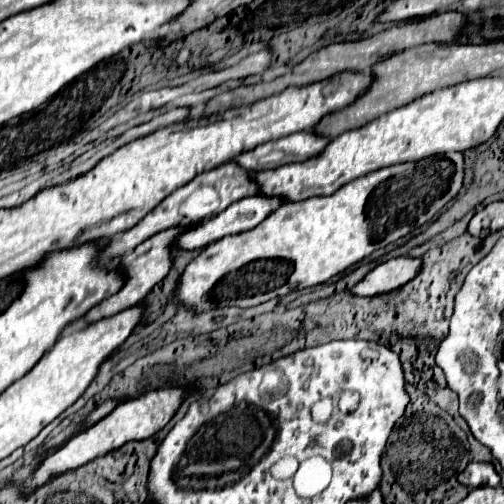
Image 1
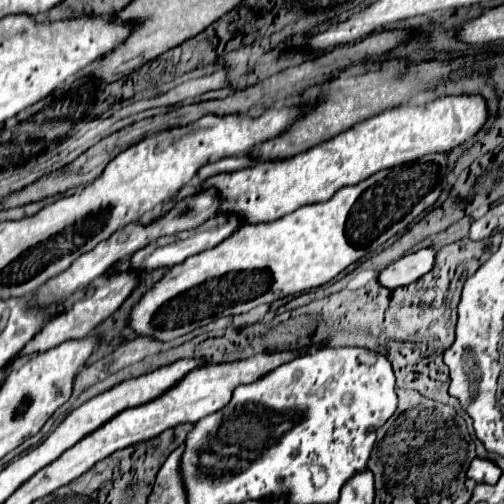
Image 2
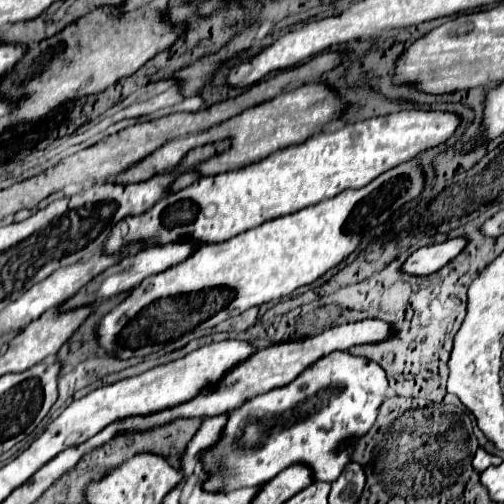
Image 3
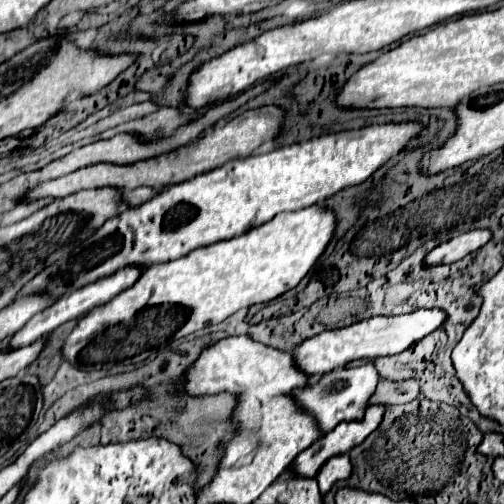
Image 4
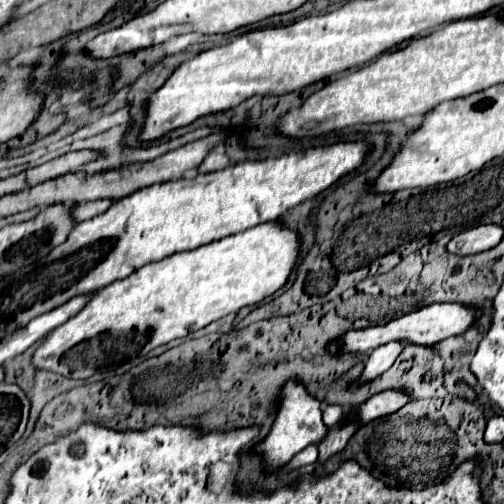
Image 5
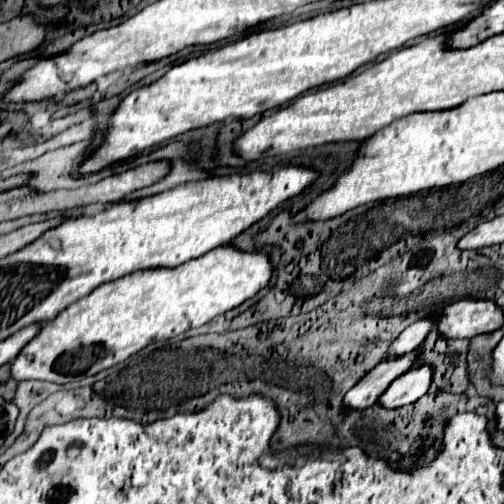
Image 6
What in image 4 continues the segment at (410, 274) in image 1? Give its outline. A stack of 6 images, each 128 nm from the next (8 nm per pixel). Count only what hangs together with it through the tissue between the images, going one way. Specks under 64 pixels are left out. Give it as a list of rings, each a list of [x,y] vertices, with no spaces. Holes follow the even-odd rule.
[[[490,230],[464,232],[448,242],[442,242],[432,252],[428,252],[426,264],[452,264],[452,262],[476,252],[478,248],[482,248],[490,238],[492,238]]]

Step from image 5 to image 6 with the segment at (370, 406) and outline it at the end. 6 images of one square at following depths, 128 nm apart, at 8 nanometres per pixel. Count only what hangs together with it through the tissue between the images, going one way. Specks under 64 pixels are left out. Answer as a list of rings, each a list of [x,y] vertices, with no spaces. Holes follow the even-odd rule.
[[[430,364],[412,368],[388,386],[388,390],[380,396],[380,402],[386,408],[400,408],[400,406],[412,404],[428,392],[432,384],[432,376],[434,376],[434,370]]]

